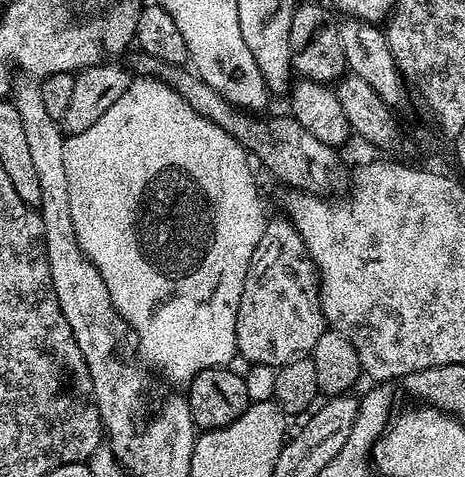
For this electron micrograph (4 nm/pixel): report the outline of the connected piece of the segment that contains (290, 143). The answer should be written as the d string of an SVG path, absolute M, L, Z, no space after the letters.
M140 53L139 59L136 60L133 70L139 76L154 76L161 82L168 82L172 88L183 97L187 103L199 114L205 115L209 120L213 120L221 128L225 128L225 132L229 132L235 139L243 145L244 150L250 152L256 159L260 158L281 181L285 182L285 186L295 190L305 190L308 194L326 195L331 189L338 184L343 178L343 166L339 163L336 147L321 144L321 140L317 140L317 136L313 136L313 132L309 132L305 128L301 128L298 120L290 116L284 118L263 118L267 116L252 116L248 111L238 109L225 101L216 90L209 88L209 84L205 84L199 79L198 74L183 66L171 66L167 62L157 60L153 56Z

